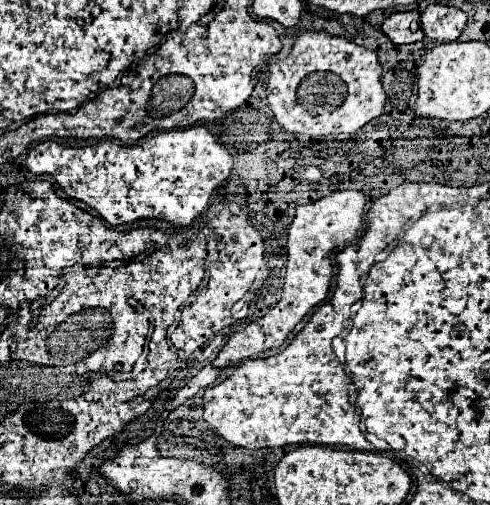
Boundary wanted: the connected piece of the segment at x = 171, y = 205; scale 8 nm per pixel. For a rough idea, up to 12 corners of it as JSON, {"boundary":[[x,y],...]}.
{"boundary":[[205,126],[137,146],[55,140],[33,174],[111,226],[187,226],[233,158]]}

